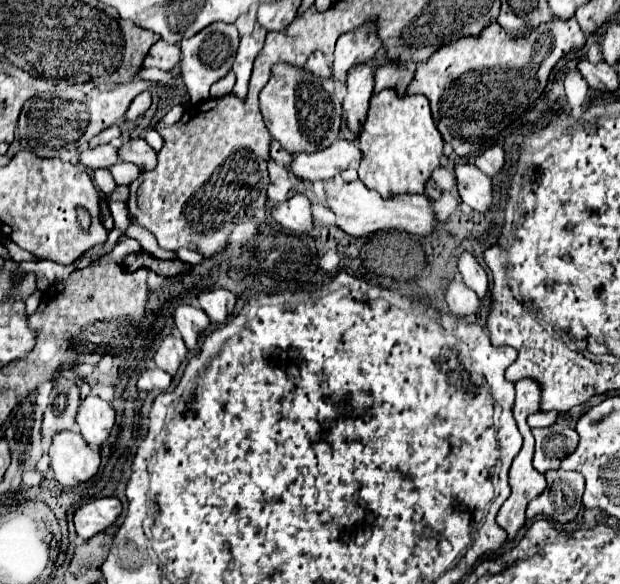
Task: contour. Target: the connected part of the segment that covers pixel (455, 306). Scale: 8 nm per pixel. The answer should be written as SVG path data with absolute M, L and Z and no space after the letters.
M451 282L445 298L447 298L449 310L453 316L465 318L465 316L471 316L479 310L479 298L463 282Z

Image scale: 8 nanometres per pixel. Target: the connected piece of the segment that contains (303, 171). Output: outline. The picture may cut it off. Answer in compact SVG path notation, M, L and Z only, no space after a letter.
M341 138L335 144L331 144L331 148L325 148L313 154L301 152L293 156L291 172L311 182L327 180L347 170L351 162L361 162L361 158L363 158L363 152L359 148L359 142Z

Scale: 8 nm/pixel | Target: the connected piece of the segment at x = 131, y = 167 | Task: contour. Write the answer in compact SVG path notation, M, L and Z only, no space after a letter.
M119 160L117 164L113 164L113 166L111 166L111 170L109 170L109 172L113 174L113 178L115 178L117 185L129 185L133 180L137 180L137 178L139 178L141 168L139 168L137 164L121 162L121 160Z

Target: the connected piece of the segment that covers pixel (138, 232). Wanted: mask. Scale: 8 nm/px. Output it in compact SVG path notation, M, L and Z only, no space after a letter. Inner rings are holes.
M130 220L127 235L131 236L131 238L135 238L146 252L157 259L172 260L176 258L175 251L166 251L161 249L153 234L151 234L148 230L145 230L145 228L139 226L136 222L133 222L133 220Z

